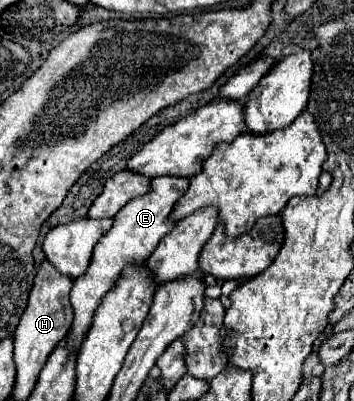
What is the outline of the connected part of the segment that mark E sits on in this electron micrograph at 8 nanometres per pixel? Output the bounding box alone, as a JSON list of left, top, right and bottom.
[68,176,190,350]

